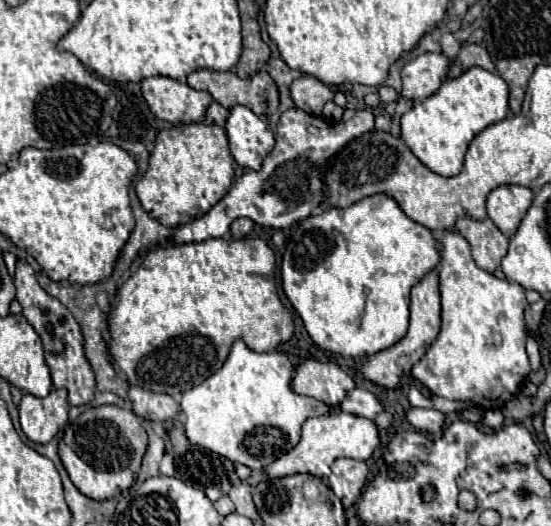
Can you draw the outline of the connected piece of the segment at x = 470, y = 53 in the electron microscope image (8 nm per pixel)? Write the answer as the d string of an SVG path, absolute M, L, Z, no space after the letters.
M465 45L461 47L459 55L455 57L451 69L449 69L449 77L455 79L457 75L465 73L469 67L483 67L487 71L495 71L495 65L493 61L489 59L489 53L481 47L481 45Z

